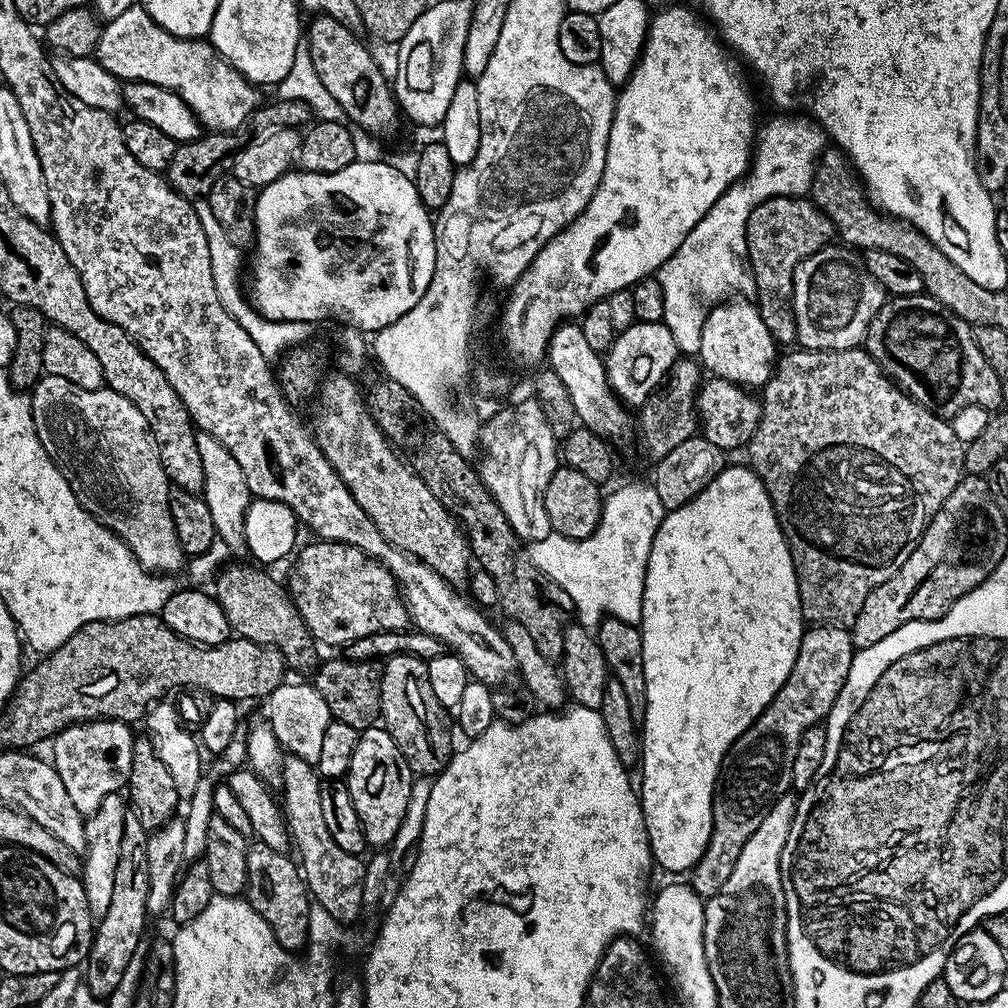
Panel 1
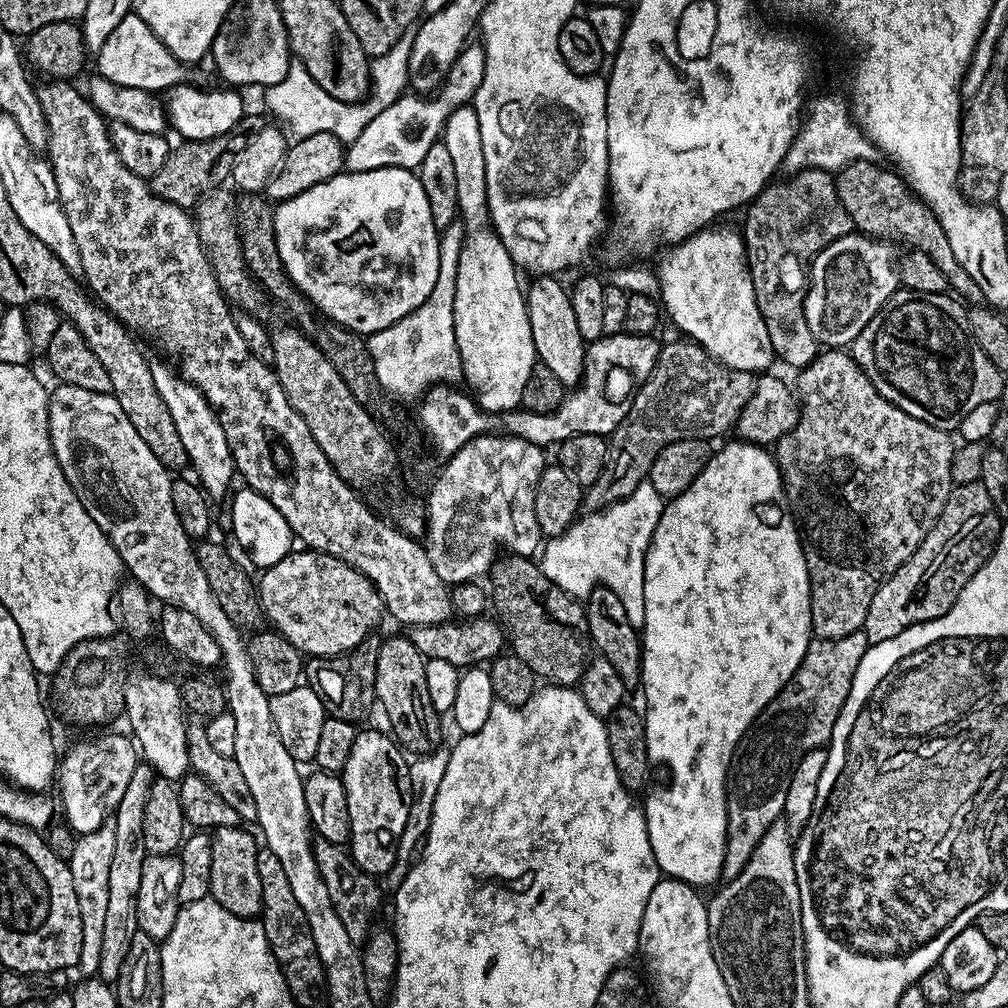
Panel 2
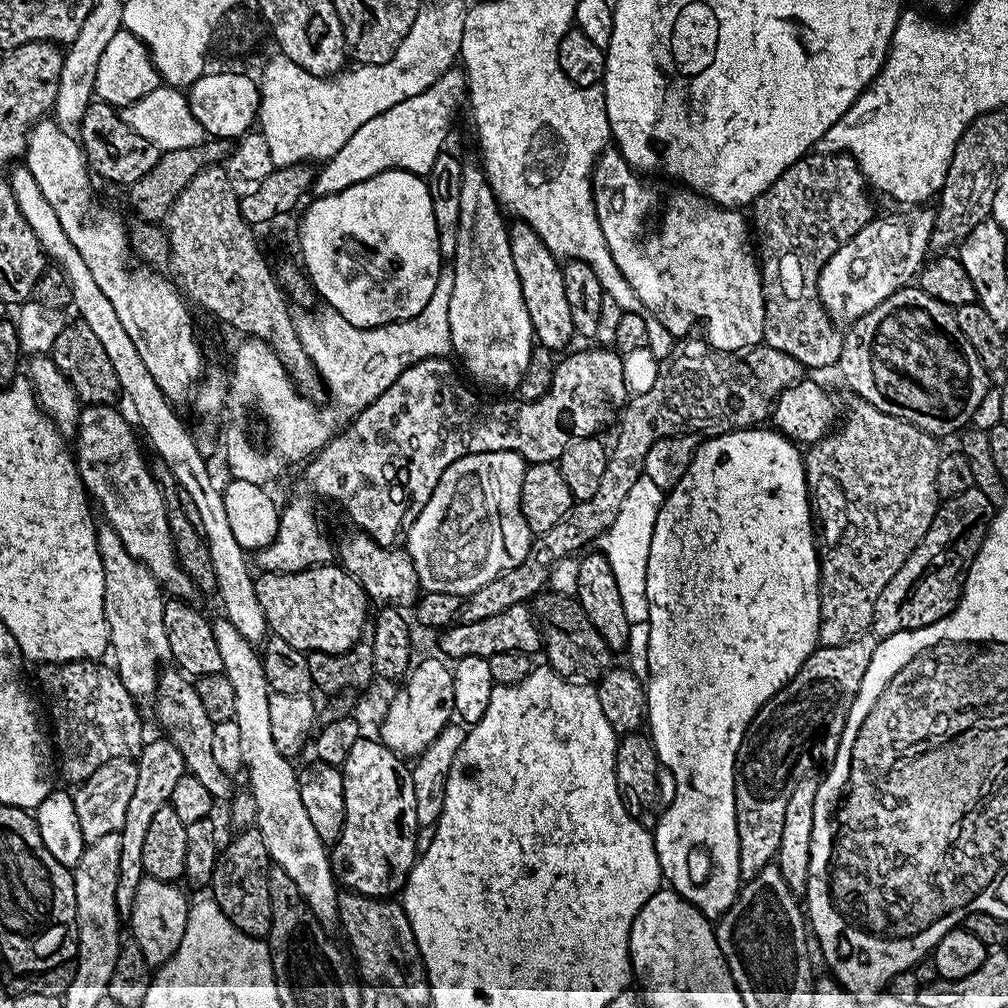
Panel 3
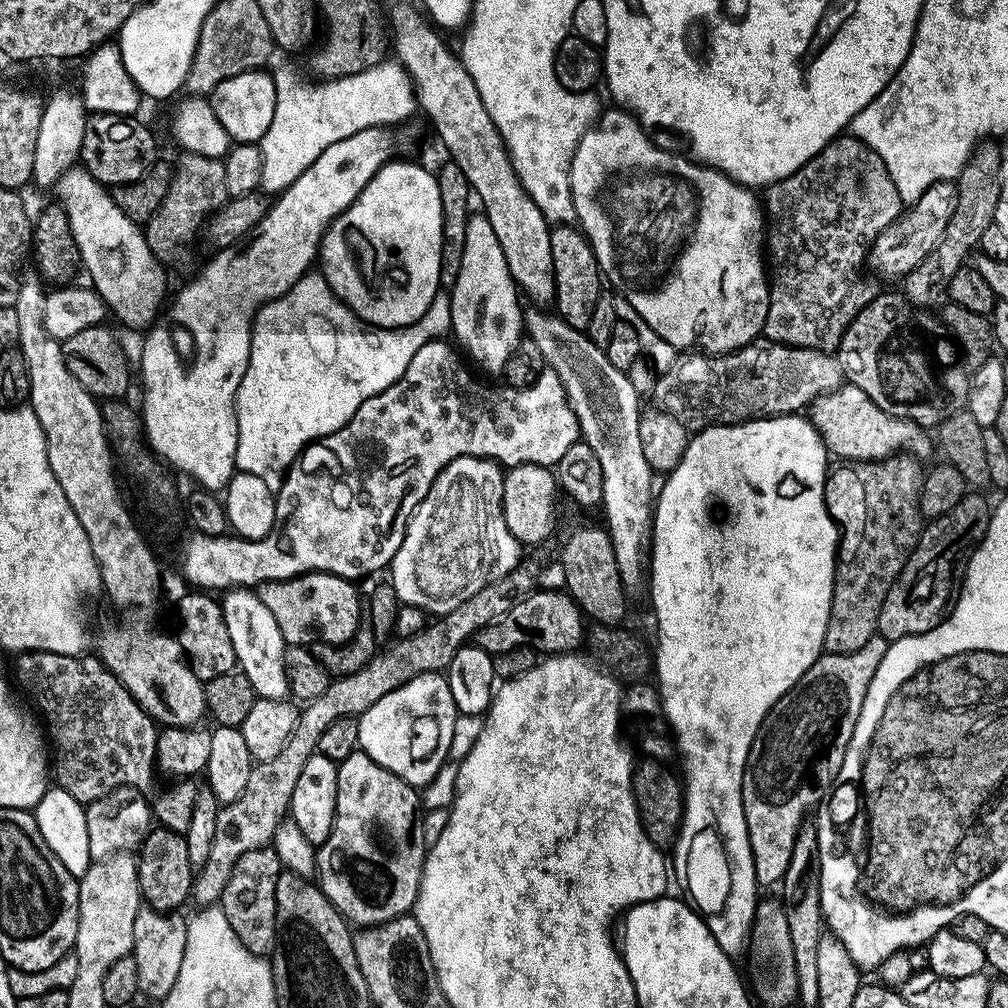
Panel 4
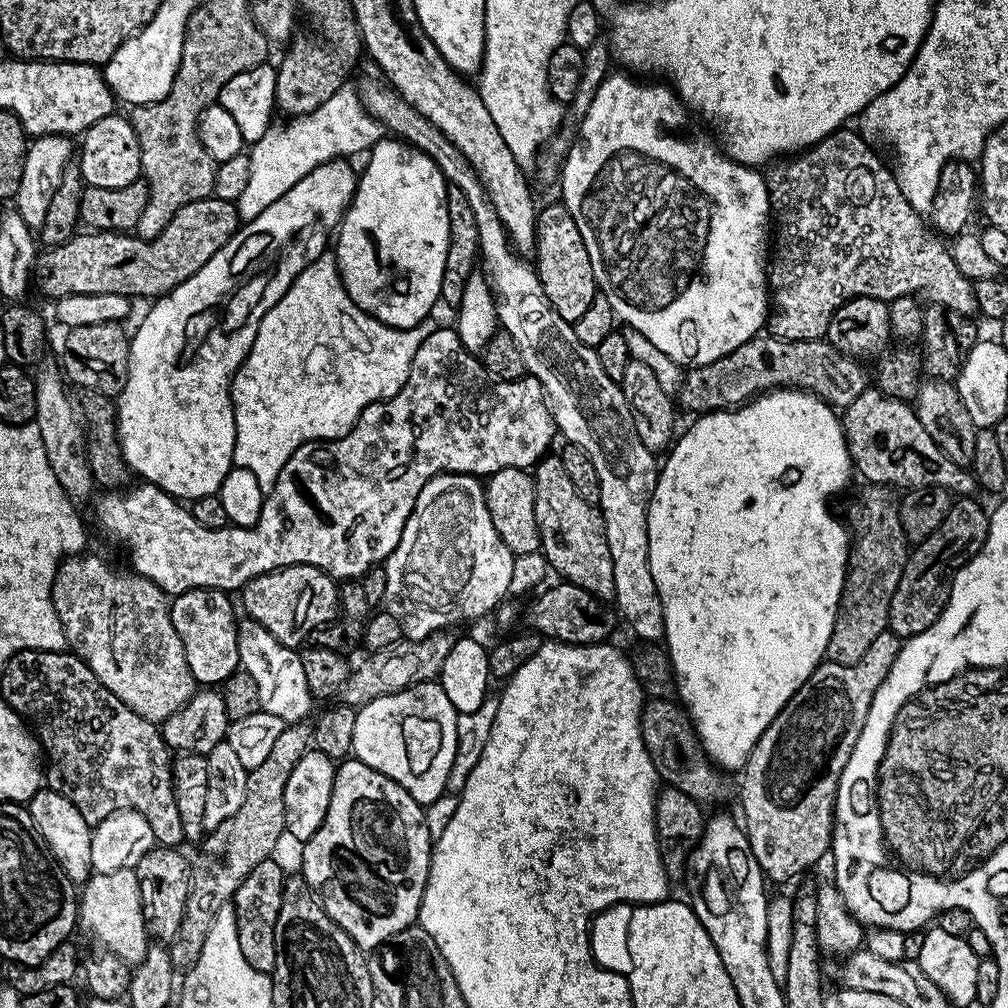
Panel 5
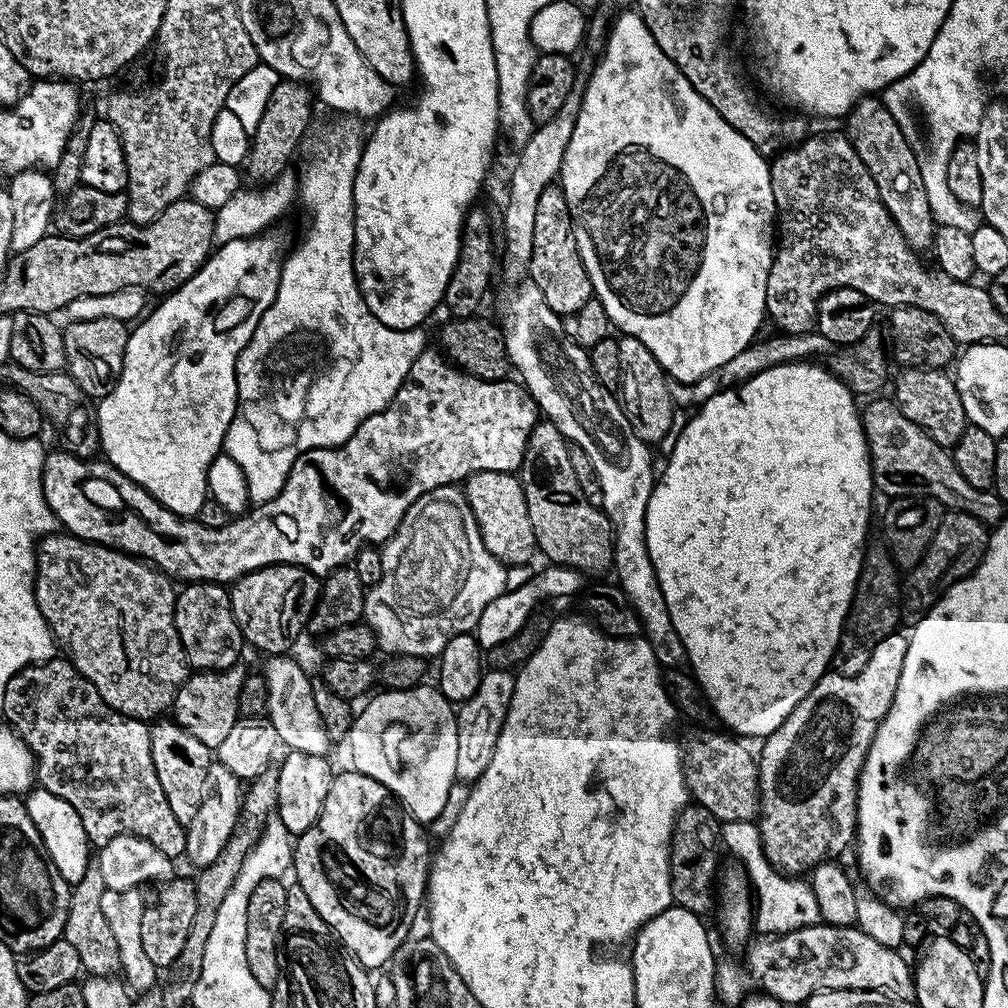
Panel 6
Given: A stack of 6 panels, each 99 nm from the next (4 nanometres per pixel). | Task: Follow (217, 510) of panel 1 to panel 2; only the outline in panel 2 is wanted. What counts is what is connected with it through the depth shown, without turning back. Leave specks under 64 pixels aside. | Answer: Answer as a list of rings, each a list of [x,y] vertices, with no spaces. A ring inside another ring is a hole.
[[[151,359],[151,377],[154,378],[154,386],[158,394],[166,402],[166,408],[174,421],[182,441],[182,446],[188,456],[189,465],[196,466],[196,478],[201,484],[209,499],[213,501],[225,498],[229,495],[230,484],[235,479],[236,471],[233,455],[230,454],[229,442],[226,441],[225,428],[218,422],[216,412],[209,406],[200,388],[194,386],[183,375],[180,375],[160,360]]]

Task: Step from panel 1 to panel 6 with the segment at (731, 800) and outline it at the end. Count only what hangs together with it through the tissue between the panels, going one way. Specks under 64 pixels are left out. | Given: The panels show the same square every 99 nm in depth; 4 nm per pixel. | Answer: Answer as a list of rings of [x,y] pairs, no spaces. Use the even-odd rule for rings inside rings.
[[[900,630],[891,632],[886,638],[882,638],[882,642],[878,642],[874,646],[874,654],[870,654],[870,662],[866,662],[866,667],[862,669],[862,674],[843,676],[831,670],[825,672],[824,677],[812,687],[810,694],[806,694],[806,698],[802,698],[802,702],[798,702],[798,706],[794,706],[794,710],[790,710],[790,718],[786,718],[786,722],[782,722],[782,726],[778,726],[778,730],[774,730],[770,735],[763,737],[761,744],[764,745],[761,746],[760,752],[758,748],[758,763],[760,765],[760,814],[758,827],[766,858],[778,871],[785,874],[808,874],[820,864],[839,857],[836,856],[839,852],[844,852],[847,848],[849,851],[853,847],[854,841],[857,839],[856,787],[860,781],[860,771],[866,762],[866,754],[874,742],[874,734],[878,730],[880,723],[886,718],[886,714],[894,702],[894,690],[898,690],[898,678],[902,678],[902,665],[906,662],[908,636],[905,633],[902,634],[902,632]]]

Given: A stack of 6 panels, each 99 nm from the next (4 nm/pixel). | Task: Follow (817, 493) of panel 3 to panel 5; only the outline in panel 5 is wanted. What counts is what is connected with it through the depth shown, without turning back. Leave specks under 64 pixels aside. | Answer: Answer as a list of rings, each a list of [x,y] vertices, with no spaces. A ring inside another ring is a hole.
[[[868,486],[865,489],[852,504],[850,536],[854,543],[848,557],[844,593],[840,596],[840,613],[836,616],[830,642],[824,651],[827,663],[842,666],[862,662],[866,650],[874,646],[874,638],[888,628],[888,602],[902,578],[910,551],[910,541],[894,515],[893,505],[891,508],[888,504],[880,504],[885,489],[880,486]]]

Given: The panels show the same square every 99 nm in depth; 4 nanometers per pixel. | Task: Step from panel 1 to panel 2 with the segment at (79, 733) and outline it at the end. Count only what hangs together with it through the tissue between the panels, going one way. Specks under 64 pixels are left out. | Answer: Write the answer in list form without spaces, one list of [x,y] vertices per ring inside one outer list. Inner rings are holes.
[[[127,735],[124,736],[100,736],[97,740],[88,740],[70,749],[65,756],[63,753],[59,761],[58,788],[60,784],[62,816],[64,812],[63,819],[68,827],[80,836],[109,823],[118,802],[122,802],[122,793],[126,791],[130,774],[134,774],[138,763],[137,745]]]

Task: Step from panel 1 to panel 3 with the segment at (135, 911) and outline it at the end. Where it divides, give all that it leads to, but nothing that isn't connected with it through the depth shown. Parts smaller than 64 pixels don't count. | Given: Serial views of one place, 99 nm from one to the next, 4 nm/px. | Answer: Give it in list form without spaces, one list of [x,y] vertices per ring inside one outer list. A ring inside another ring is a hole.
[[[167,738],[159,739],[149,739],[139,756],[135,757],[138,778],[134,781],[134,795],[126,805],[126,822],[119,830],[122,854],[118,854],[118,890],[114,893],[114,902],[121,918],[131,917],[134,894],[138,894],[138,882],[146,875],[142,866],[142,842],[146,842],[150,818],[154,818],[154,814],[158,814],[158,810],[162,810],[162,806],[171,801],[178,778],[186,774],[184,759],[178,746],[174,746]]]

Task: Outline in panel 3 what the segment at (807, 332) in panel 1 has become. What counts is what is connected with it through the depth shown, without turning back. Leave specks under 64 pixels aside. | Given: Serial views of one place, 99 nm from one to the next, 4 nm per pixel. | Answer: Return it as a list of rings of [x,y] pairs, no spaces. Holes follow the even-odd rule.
[[[920,212],[907,220],[904,216],[888,216],[885,220],[874,218],[854,238],[850,238],[832,255],[822,266],[816,294],[820,298],[820,304],[826,310],[826,314],[840,326],[850,326],[858,318],[862,318],[874,306],[878,306],[890,294],[894,294],[900,288],[907,288],[917,279],[918,273],[926,263],[929,255],[929,244],[933,228],[933,213]]]

